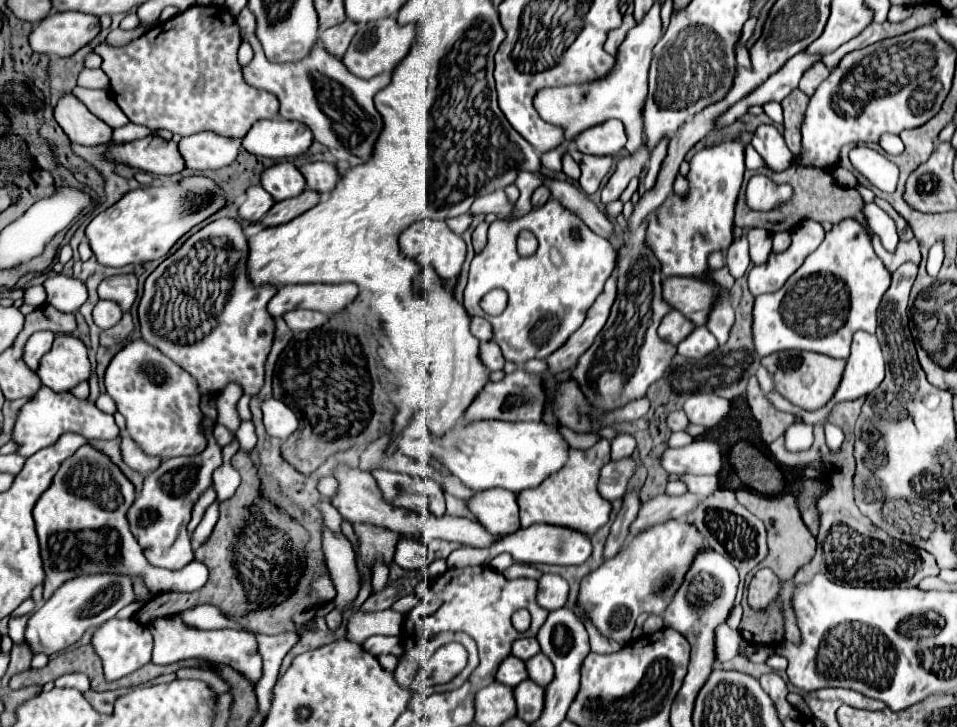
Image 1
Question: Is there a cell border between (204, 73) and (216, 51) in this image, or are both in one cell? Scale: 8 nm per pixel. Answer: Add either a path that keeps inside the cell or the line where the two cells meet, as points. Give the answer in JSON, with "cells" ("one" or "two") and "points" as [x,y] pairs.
{"cells":"one","points":[[210,62]]}

